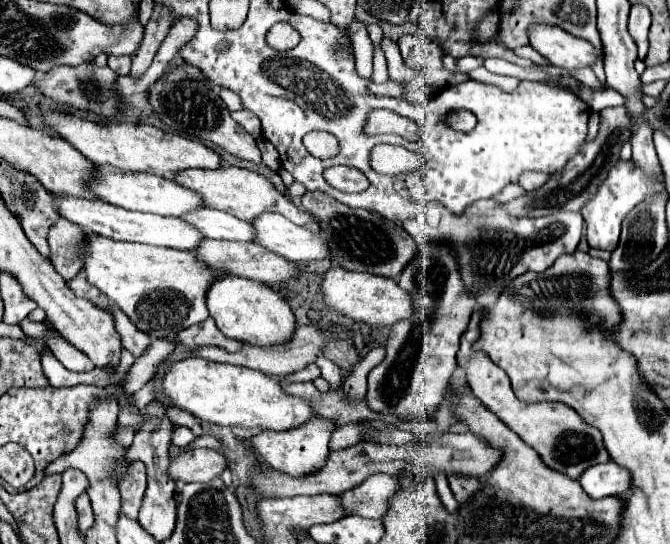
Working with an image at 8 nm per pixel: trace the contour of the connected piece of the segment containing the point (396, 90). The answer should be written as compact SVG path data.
M386 82L386 84L370 84L368 86L370 88L370 92L372 94L376 94L376 96L400 96L400 92L402 92L402 88L400 88L400 84L396 84L396 82Z

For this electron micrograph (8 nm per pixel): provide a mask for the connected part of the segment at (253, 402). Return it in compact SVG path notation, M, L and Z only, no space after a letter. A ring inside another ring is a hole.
M186 358L172 362L170 368L164 370L164 378L160 378L158 382L166 404L186 410L202 422L214 422L224 426L238 424L244 428L262 426L268 430L288 430L302 424L314 414L306 400L284 394L280 380L250 368L218 364L204 358Z

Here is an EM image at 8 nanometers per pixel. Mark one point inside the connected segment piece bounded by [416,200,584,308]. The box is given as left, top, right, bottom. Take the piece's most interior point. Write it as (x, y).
(493, 247)

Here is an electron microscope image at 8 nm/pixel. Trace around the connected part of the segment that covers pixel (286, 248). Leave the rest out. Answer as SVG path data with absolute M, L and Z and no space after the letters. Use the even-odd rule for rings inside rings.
M264 212L264 216L258 216L250 224L256 228L256 240L252 242L284 256L286 260L322 260L328 256L328 244L320 234L296 226L280 214Z

